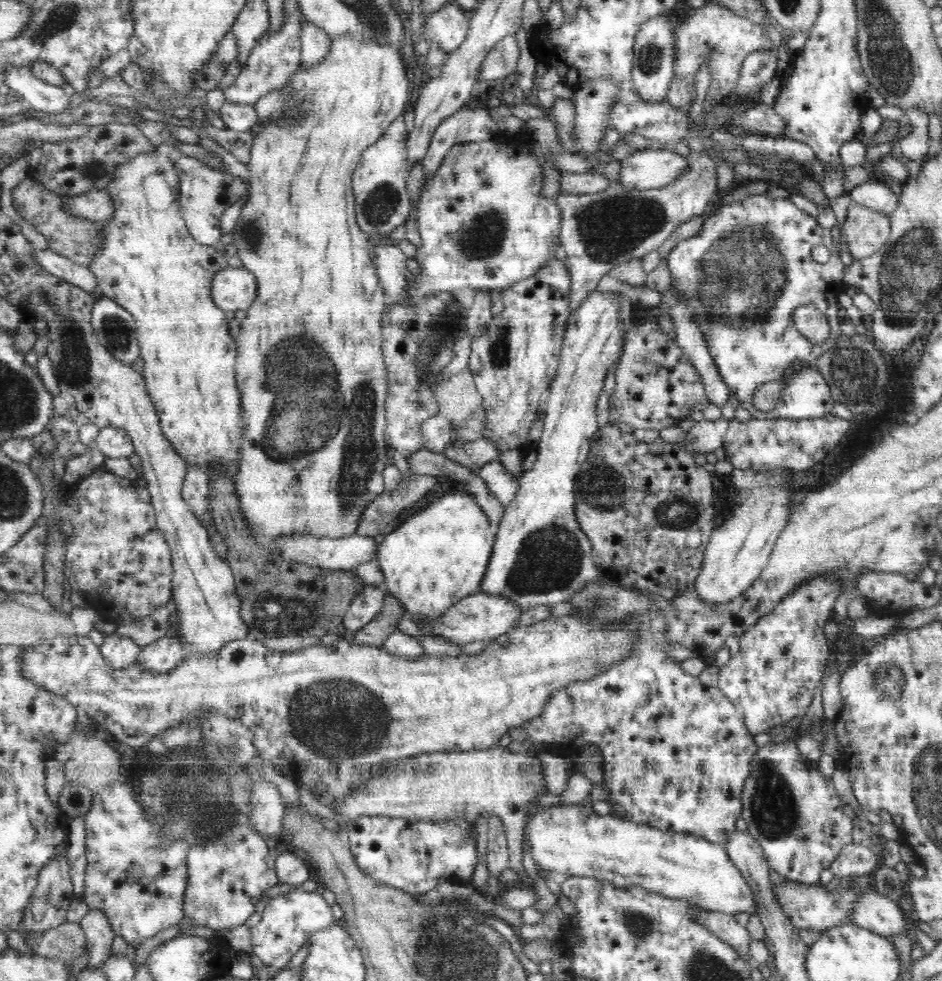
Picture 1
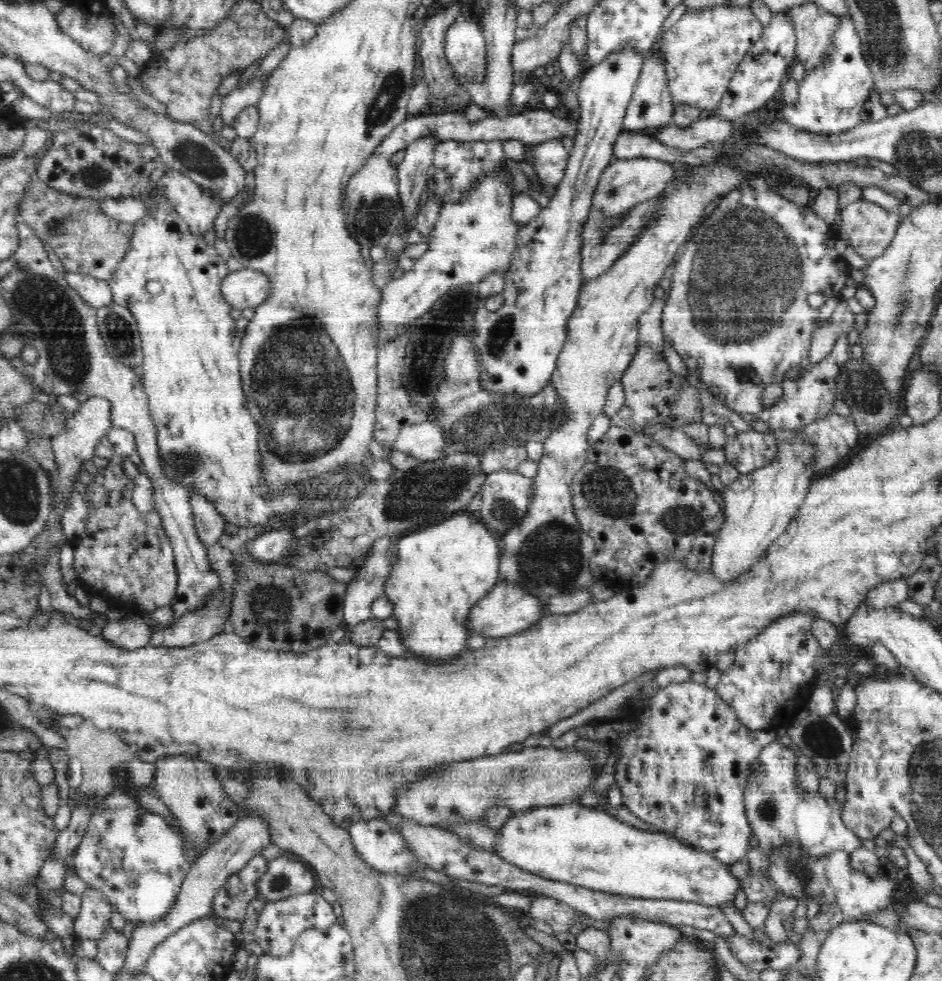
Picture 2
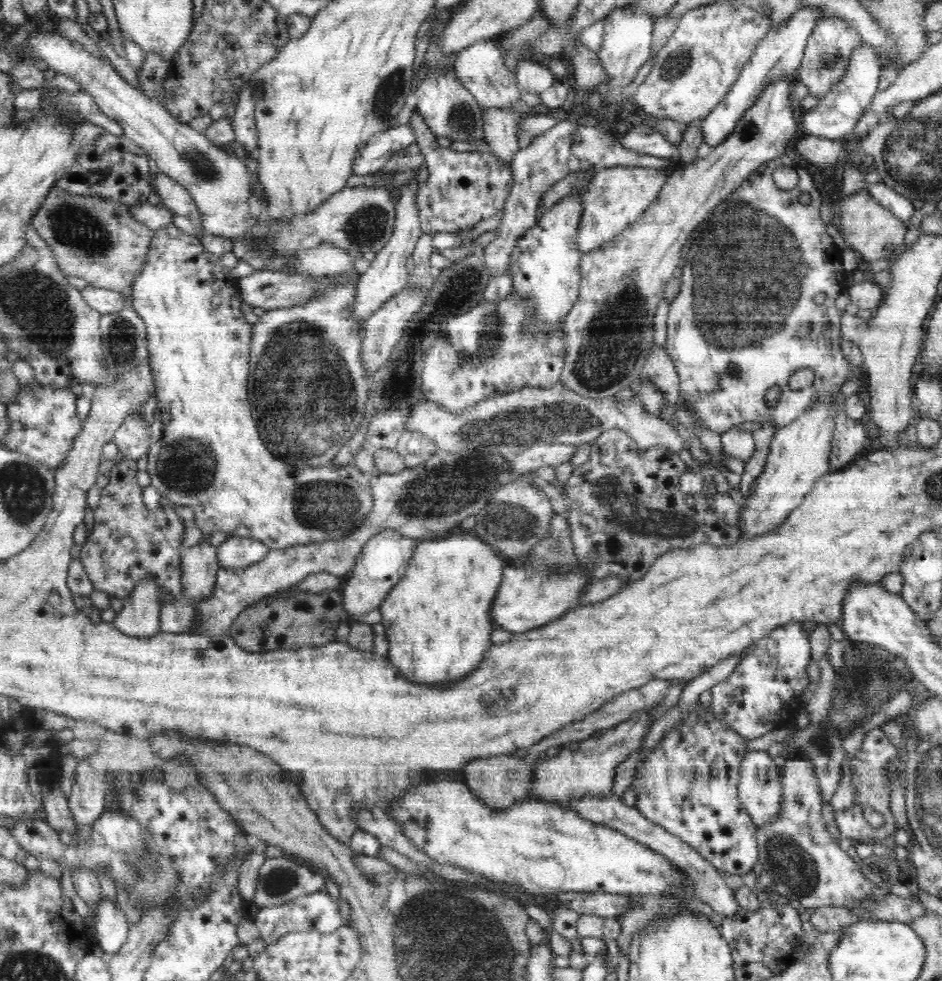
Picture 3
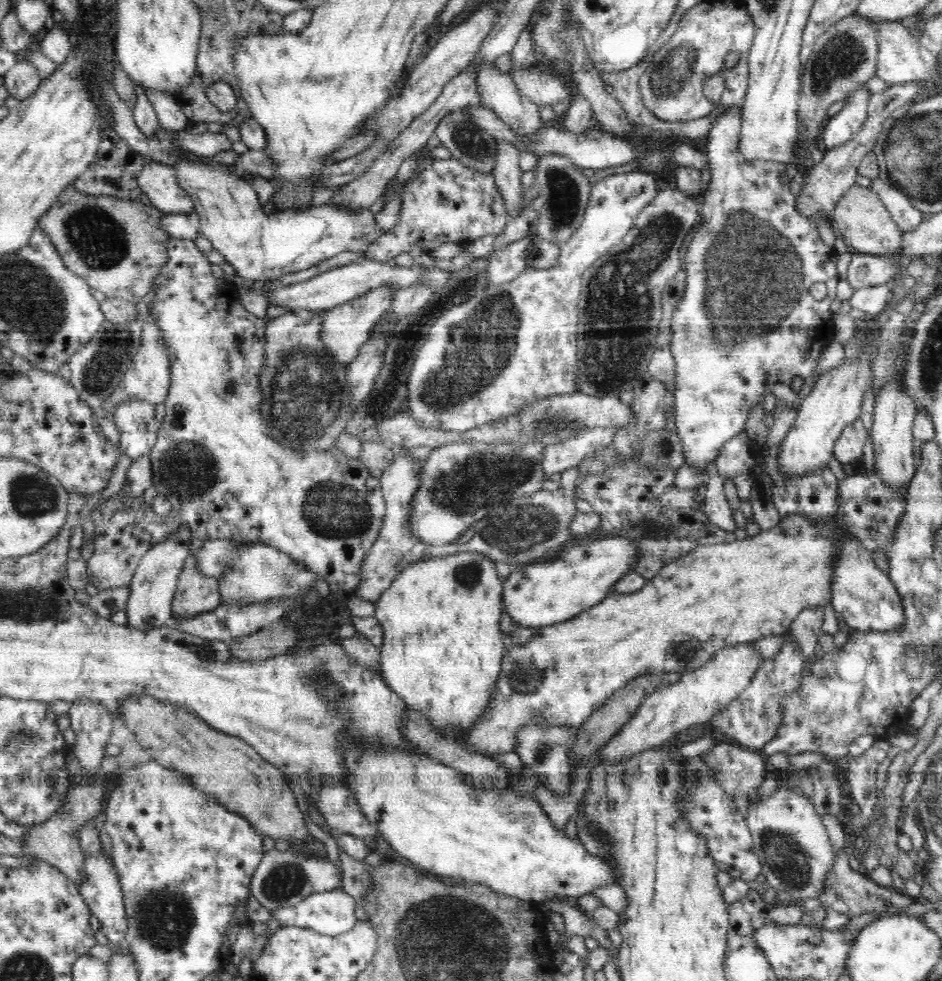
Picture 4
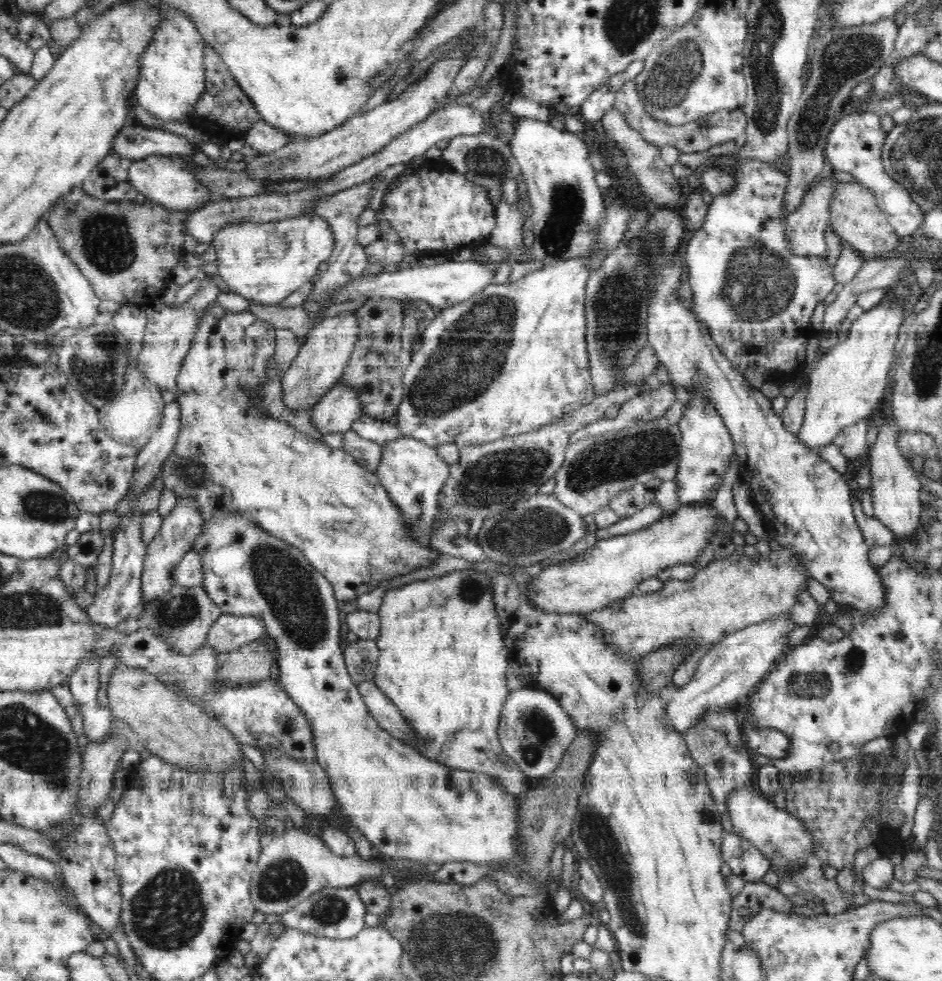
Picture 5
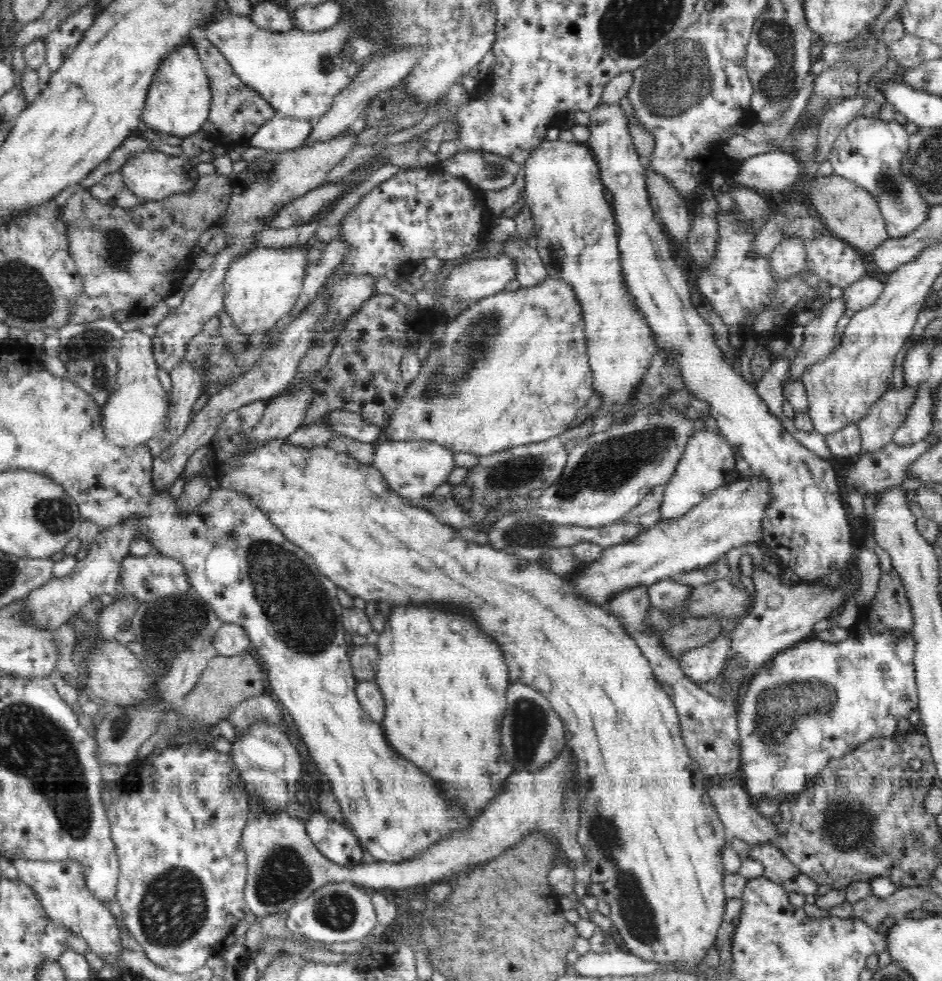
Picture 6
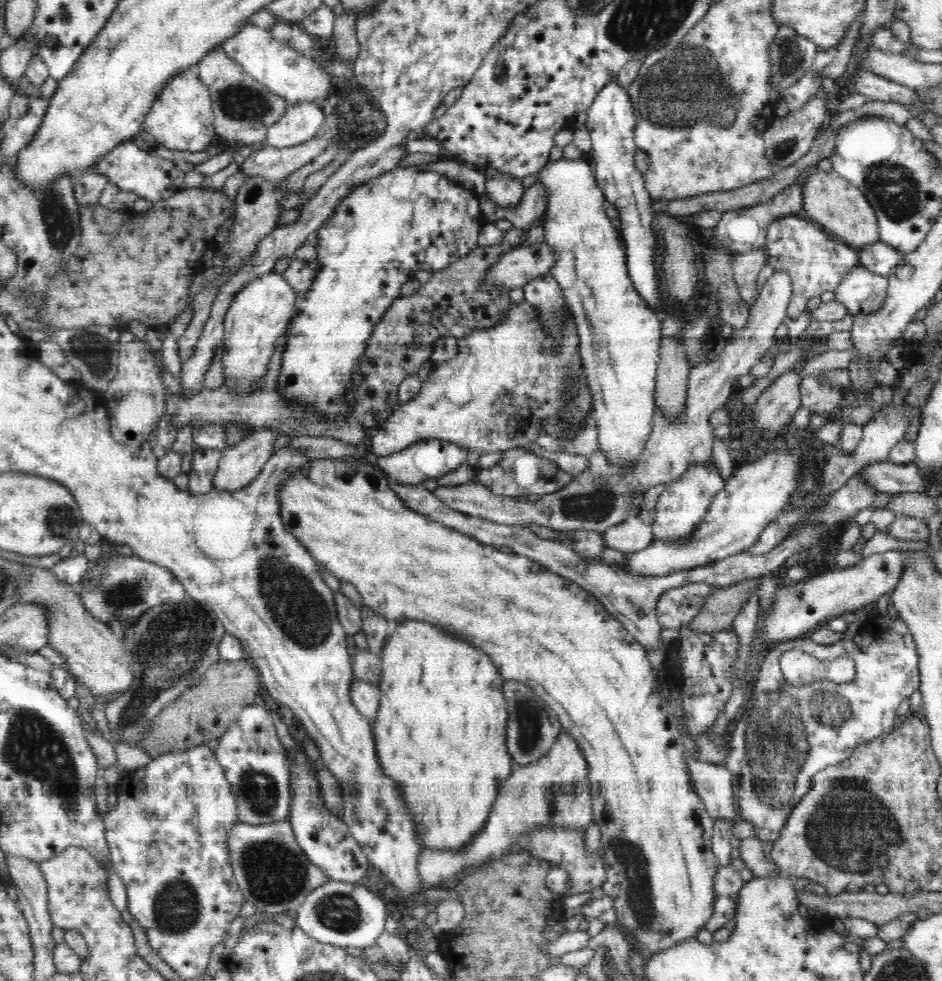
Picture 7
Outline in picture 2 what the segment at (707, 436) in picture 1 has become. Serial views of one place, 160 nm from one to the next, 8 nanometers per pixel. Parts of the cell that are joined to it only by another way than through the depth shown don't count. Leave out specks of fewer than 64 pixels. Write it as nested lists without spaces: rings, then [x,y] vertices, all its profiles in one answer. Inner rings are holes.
[[[663,426],[659,431],[650,435],[654,441],[658,441],[662,447],[678,454],[680,458],[687,460],[701,460],[704,449],[688,437],[682,428]]]

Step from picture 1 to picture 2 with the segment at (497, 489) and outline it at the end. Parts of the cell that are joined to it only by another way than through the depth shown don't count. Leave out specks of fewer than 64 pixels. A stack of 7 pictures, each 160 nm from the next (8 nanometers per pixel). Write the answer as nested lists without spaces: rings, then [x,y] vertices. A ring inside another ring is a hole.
[[[499,470],[486,475],[479,492],[482,494],[482,505],[477,517],[493,534],[504,538],[504,534],[510,532],[516,524],[520,524],[520,520],[530,510],[529,504],[533,497],[533,479],[520,474],[517,470]]]

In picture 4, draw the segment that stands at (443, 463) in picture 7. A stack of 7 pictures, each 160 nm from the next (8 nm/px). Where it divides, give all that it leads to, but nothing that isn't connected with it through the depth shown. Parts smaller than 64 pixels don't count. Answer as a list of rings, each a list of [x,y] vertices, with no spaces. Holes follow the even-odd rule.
[[[401,452],[394,453],[394,460],[380,476],[381,489],[386,499],[387,512],[380,530],[380,538],[374,542],[370,552],[366,554],[362,569],[362,582],[354,590],[353,596],[362,600],[368,600],[376,604],[378,599],[406,567],[420,562],[426,551],[427,545],[412,535],[410,531],[410,514],[412,514],[411,502],[416,489],[419,489],[423,462],[414,460],[409,456],[403,456]]]

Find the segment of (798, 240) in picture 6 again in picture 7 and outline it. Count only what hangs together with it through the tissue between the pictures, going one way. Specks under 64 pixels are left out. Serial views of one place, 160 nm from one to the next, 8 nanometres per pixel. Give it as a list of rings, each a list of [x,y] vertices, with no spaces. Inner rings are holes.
[[[774,269],[762,284],[754,304],[749,308],[746,324],[736,330],[724,348],[711,360],[694,367],[688,374],[687,393],[681,413],[675,421],[664,417],[656,408],[653,425],[637,465],[626,469],[610,463],[602,449],[588,456],[588,467],[563,489],[542,495],[540,500],[516,499],[494,494],[486,485],[476,480],[456,486],[438,486],[434,495],[451,510],[509,526],[526,526],[534,523],[556,531],[593,531],[604,533],[612,526],[625,522],[635,510],[630,503],[632,492],[646,492],[657,484],[669,484],[686,472],[691,464],[707,465],[712,461],[713,427],[710,416],[718,407],[728,406],[732,395],[738,391],[736,380],[750,372],[752,366],[777,342],[775,330],[787,317],[787,308],[792,296],[792,277],[788,271]]]

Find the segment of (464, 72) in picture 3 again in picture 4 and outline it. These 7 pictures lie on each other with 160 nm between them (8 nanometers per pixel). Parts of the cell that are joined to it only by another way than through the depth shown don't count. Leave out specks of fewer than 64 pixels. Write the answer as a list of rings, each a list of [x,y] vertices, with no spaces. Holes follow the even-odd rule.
[[[482,64],[476,74],[476,86],[480,97],[480,106],[494,112],[514,132],[522,137],[535,135],[546,123],[540,117],[539,106],[519,92],[510,74],[503,74],[495,64]]]

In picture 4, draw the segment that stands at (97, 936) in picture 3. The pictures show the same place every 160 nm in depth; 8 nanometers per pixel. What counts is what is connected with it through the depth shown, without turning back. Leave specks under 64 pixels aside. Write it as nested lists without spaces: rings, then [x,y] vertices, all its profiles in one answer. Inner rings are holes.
[[[101,848],[98,854],[86,858],[86,876],[82,878],[82,884],[80,884],[80,895],[84,897],[84,902],[88,905],[90,912],[98,918],[101,924],[101,932],[108,938],[108,942],[112,944],[118,944],[126,938],[126,930],[128,930],[128,921],[125,913],[124,895],[121,891],[121,884],[119,883],[119,874],[112,861],[104,857],[105,854]]]

